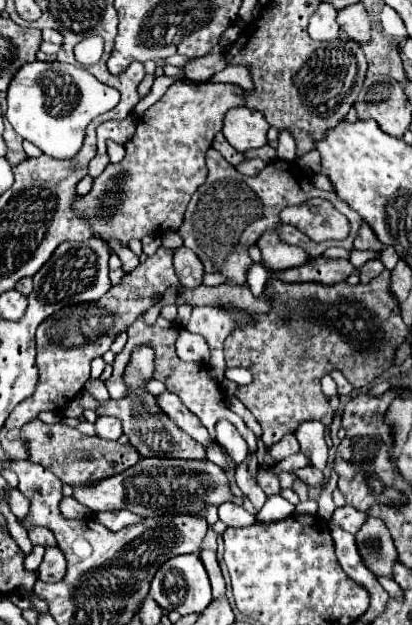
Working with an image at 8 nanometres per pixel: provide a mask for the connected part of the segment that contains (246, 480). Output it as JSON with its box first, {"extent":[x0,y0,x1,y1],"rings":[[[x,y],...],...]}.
{"extent":[235,457,266,511],"rings":[[[247,457],[244,462],[236,469],[235,478],[238,481],[238,487],[244,491],[244,495],[254,503],[256,511],[260,511],[260,507],[266,501],[266,493],[262,491],[261,487],[248,475],[248,461]]]}

